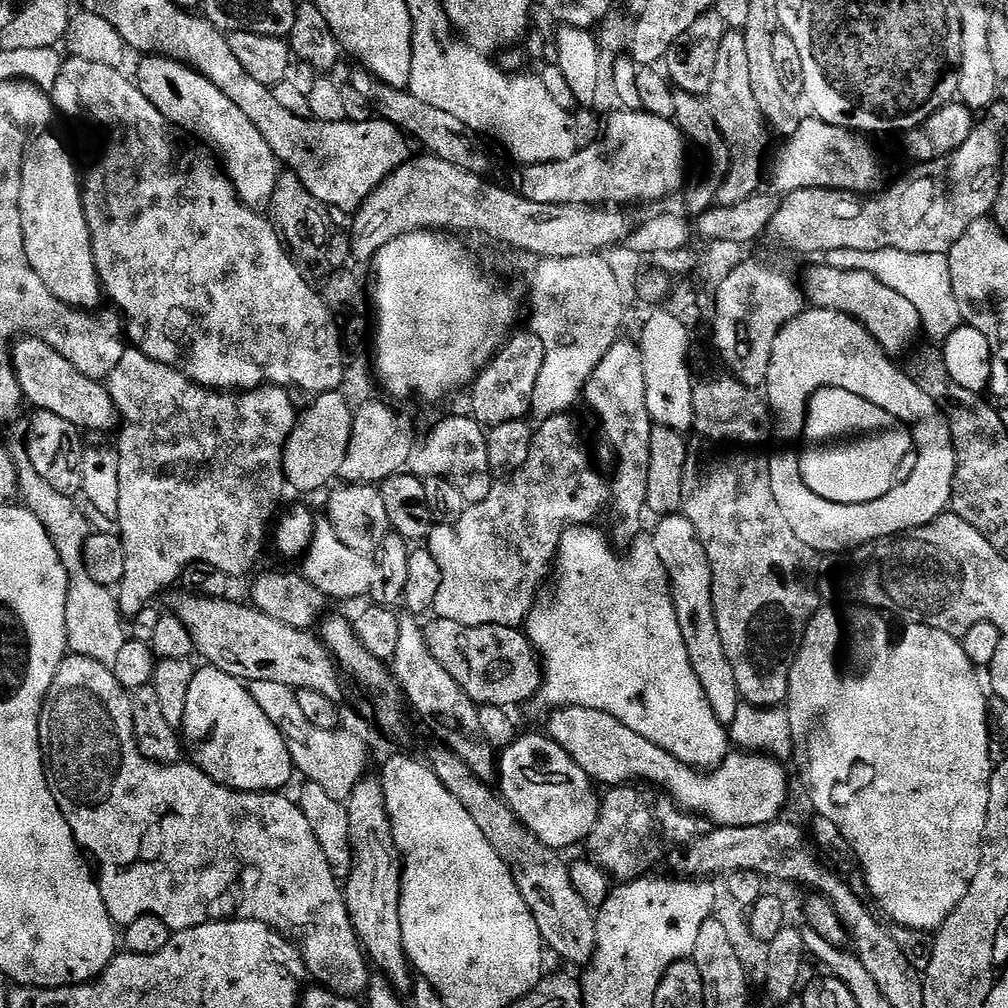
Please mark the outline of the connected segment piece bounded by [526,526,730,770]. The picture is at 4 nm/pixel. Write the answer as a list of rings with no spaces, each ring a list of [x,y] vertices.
[[[596,526],[568,528],[562,536],[560,549],[556,551],[554,565],[556,585],[552,588],[552,597],[549,600],[541,599],[532,609],[532,613],[526,621],[528,641],[532,643],[532,647],[536,649],[536,655],[542,661],[542,684],[546,692],[548,688],[548,700],[556,708],[571,706],[602,710],[606,714],[618,718],[618,722],[622,722],[622,726],[630,726],[630,730],[634,730],[634,734],[642,734],[642,738],[654,742],[654,746],[662,746],[662,750],[666,750],[683,764],[701,770],[716,769],[730,754],[730,732],[725,724],[718,722],[718,714],[714,714],[714,706],[710,706],[710,698],[706,696],[702,682],[698,682],[698,674],[694,674],[694,666],[690,666],[690,654],[686,654],[682,626],[678,626],[678,614],[674,610],[672,587],[668,581],[666,566],[662,566],[662,558],[658,558],[658,550],[654,550],[654,542],[650,538],[633,540],[627,549],[628,556],[619,556],[615,552],[617,549],[614,547],[613,541],[609,537],[608,540],[596,529]]]

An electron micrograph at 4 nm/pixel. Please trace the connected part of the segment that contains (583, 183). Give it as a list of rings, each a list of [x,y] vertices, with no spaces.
[[[619,110],[608,120],[604,137],[589,148],[581,147],[562,162],[530,164],[523,169],[518,191],[530,202],[543,204],[587,204],[589,206],[628,206],[636,202],[664,200],[679,193],[684,184],[684,144],[686,137],[671,119],[656,117],[643,110]]]

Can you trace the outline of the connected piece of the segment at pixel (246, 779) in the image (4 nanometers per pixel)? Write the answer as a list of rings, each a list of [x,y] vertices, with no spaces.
[[[211,666],[197,667],[194,682],[190,684],[190,694],[186,696],[182,723],[182,740],[190,753],[191,763],[222,786],[233,788],[235,792],[279,793],[294,777],[288,741],[284,739],[278,726],[274,726],[274,722],[266,718],[262,706],[254,702],[251,687],[238,677],[226,674],[226,670]]]

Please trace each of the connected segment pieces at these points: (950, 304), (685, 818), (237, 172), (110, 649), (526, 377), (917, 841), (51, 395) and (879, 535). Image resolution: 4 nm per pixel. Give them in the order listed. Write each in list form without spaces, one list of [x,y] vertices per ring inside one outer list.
[[[830,250],[823,253],[822,260],[838,270],[862,270],[866,274],[874,274],[878,282],[903,294],[912,303],[914,310],[918,310],[920,327],[932,339],[929,341],[948,340],[954,330],[962,327],[958,301],[954,299],[954,286],[950,278],[950,262],[945,254],[906,254],[902,250]]]
[[[612,786],[603,793],[600,801],[600,813],[594,830],[586,841],[587,859],[593,860],[603,872],[616,882],[638,880],[649,875],[648,872],[667,852],[675,848],[683,849],[702,835],[701,817],[684,811],[666,792],[661,792],[652,786]]]
[[[148,54],[141,60],[144,61],[136,68],[134,83],[140,87],[142,94],[146,94],[148,101],[167,118],[169,124],[177,129],[185,128],[186,131],[193,132],[200,139],[197,141],[203,142],[219,157],[223,171],[236,187],[236,192],[246,207],[257,210],[268,209],[282,165],[277,160],[274,150],[270,150],[270,142],[262,138],[258,126],[254,126],[254,122],[250,122],[250,118],[246,118],[246,114],[242,114],[242,110],[238,110],[238,106],[234,106],[234,102],[230,102],[230,98],[226,98],[226,94],[222,94],[222,90],[218,90],[218,86],[214,86],[214,82],[207,80],[201,72],[196,72],[192,67],[178,60],[172,60],[169,56]]]
[[[23,439],[7,445],[7,450],[16,463],[16,473],[20,490],[19,499],[23,507],[30,511],[46,526],[46,534],[50,534],[50,542],[54,542],[54,550],[58,550],[58,558],[62,558],[62,566],[68,579],[66,594],[66,638],[71,655],[90,658],[94,662],[111,665],[114,658],[122,650],[126,639],[126,620],[120,610],[117,593],[106,586],[98,586],[94,578],[86,571],[84,547],[90,535],[88,520],[77,501],[66,494],[58,494],[38,470],[34,470],[34,462],[30,462],[27,443]]]
[[[531,330],[520,331],[513,331],[509,335],[508,339],[504,341],[504,347],[493,356],[491,362],[482,369],[480,375],[471,385],[472,409],[470,409],[470,415],[485,429],[502,426],[502,422],[525,419],[531,413],[534,386],[538,386],[538,374],[542,374],[542,366],[546,358],[546,346],[542,346],[542,338],[538,338],[536,332]]]
[[[826,608],[817,611],[806,626],[796,661],[790,670],[786,711],[792,726],[794,760],[795,763],[800,763],[808,796],[816,807],[815,815],[830,818],[830,822],[838,826],[842,837],[849,843],[855,862],[857,860],[864,871],[868,892],[876,899],[875,907],[880,907],[893,920],[893,925],[932,934],[944,925],[950,914],[954,914],[958,902],[966,898],[968,884],[974,882],[974,874],[978,874],[978,866],[984,853],[984,831],[990,810],[990,786],[994,771],[988,737],[990,696],[986,691],[985,681],[980,681],[981,673],[970,662],[970,658],[966,658],[966,650],[957,637],[942,634],[942,630],[934,630],[921,624],[910,624],[903,629],[905,632],[895,644],[892,641],[892,632],[888,629],[889,621],[883,615],[872,610],[835,612],[832,608]]]
[[[33,336],[17,339],[12,346],[12,369],[16,371],[25,401],[32,403],[33,409],[58,414],[58,418],[66,418],[66,422],[81,430],[108,432],[117,427],[118,413],[107,387],[101,381],[86,378],[82,370],[74,367],[74,362],[66,362],[66,358],[46,346],[46,342]]]
[[[809,307],[798,318],[794,318],[794,322],[790,322],[778,334],[778,338],[774,338],[774,350],[770,354],[770,370],[768,371],[768,378],[766,381],[766,399],[771,415],[774,417],[774,436],[781,440],[784,445],[776,452],[776,457],[773,455],[768,461],[768,469],[770,470],[770,487],[774,489],[774,499],[778,501],[778,507],[782,509],[782,515],[786,517],[794,534],[798,534],[798,538],[802,538],[802,542],[806,542],[806,546],[810,546],[817,554],[824,554],[824,552],[840,552],[836,554],[844,554],[853,548],[860,548],[863,544],[868,544],[871,540],[881,540],[887,536],[898,536],[902,532],[909,532],[911,528],[917,528],[923,524],[929,524],[932,520],[937,520],[938,517],[945,515],[946,509],[952,502],[952,487],[954,480],[948,478],[950,472],[956,472],[956,451],[954,450],[954,442],[950,434],[950,426],[948,419],[944,417],[940,407],[932,401],[930,394],[922,394],[922,390],[915,382],[908,377],[907,371],[896,369],[897,361],[889,356],[887,352],[882,350],[882,346],[878,346],[878,342],[874,339],[868,331],[861,326],[857,320],[850,318],[841,312],[834,310],[822,310],[821,308]]]

